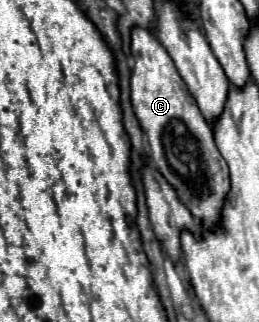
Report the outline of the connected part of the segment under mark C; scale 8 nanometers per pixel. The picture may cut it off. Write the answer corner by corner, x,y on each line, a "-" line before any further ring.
132,27
130,37
130,53
134,59
130,97
140,127
148,135
150,157
160,173
178,189
178,197
182,197
190,213
214,221
214,217
218,217
218,205
222,205
222,197
226,197
230,189
230,177
226,173
226,161
222,161
214,145
212,129
156,35
148,29

